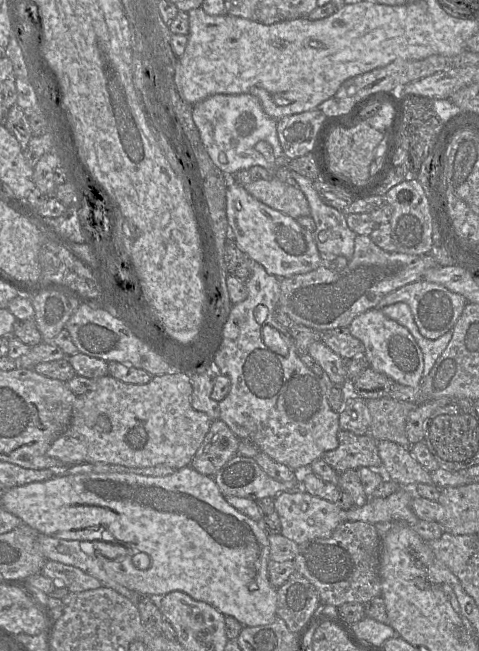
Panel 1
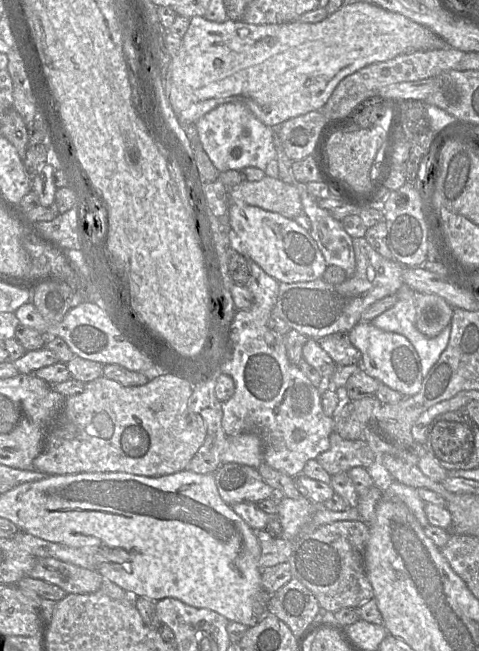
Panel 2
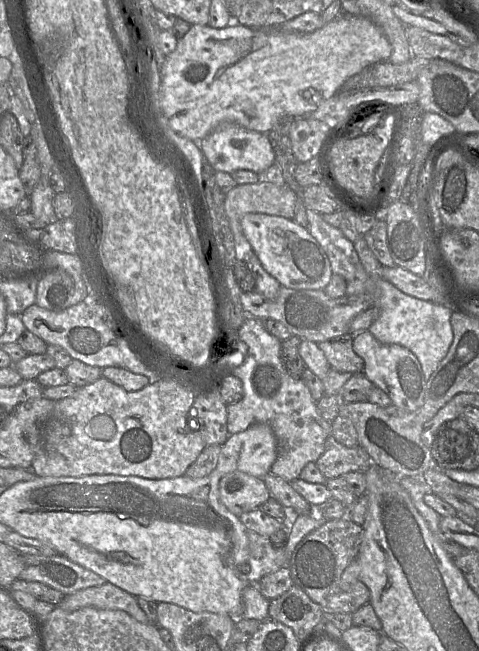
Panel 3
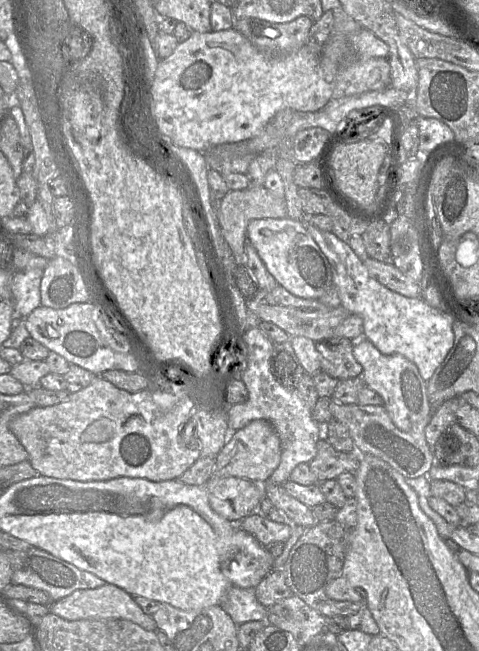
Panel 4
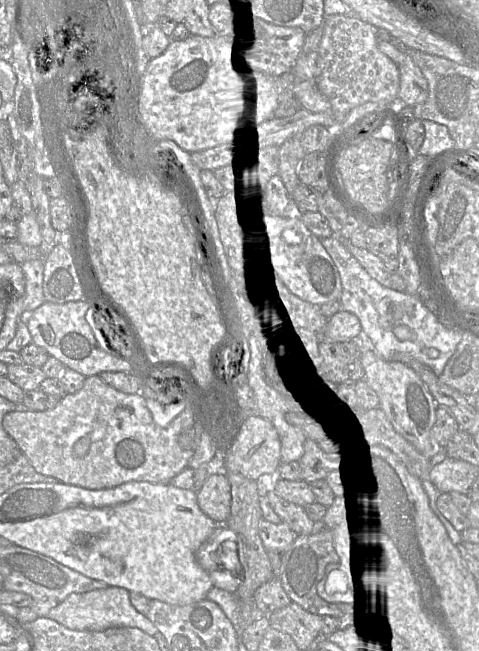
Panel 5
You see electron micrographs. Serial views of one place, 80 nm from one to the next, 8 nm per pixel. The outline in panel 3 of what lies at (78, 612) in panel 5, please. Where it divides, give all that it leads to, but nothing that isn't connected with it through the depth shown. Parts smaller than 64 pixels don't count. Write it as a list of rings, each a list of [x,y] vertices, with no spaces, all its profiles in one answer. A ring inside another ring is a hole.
[[[108,581],[101,586],[93,586],[64,595],[58,606],[67,612],[83,607],[122,610],[143,624],[152,624],[139,607],[135,596]]]

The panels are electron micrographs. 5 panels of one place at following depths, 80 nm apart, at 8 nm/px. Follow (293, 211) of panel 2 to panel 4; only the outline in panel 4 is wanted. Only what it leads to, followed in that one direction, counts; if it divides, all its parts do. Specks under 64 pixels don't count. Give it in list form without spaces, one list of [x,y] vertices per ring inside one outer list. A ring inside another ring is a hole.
[[[264,186],[230,190],[221,200],[220,208],[218,208],[218,220],[222,235],[234,255],[237,266],[246,266],[247,226],[249,222],[254,219],[286,217],[285,198],[273,195]]]

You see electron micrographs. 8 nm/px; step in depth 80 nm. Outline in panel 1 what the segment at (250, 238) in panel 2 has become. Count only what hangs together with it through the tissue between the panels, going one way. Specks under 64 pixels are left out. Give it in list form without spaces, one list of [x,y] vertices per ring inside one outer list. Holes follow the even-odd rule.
[[[230,182],[226,192],[226,217],[238,248],[262,265],[267,273],[286,278],[321,266],[322,256],[313,233],[303,228],[296,219],[254,198],[244,185]]]

